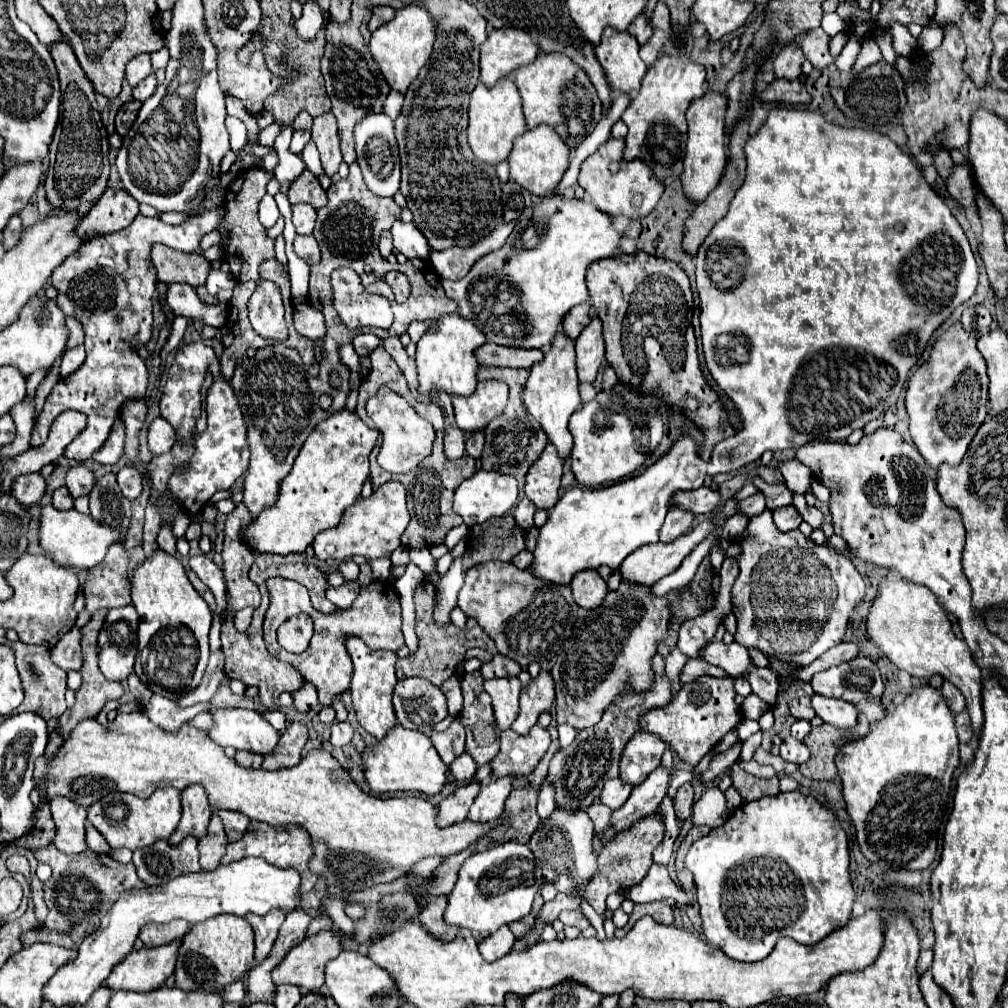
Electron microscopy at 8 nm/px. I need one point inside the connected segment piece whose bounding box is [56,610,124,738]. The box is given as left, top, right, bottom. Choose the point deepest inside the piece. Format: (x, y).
(95, 691)

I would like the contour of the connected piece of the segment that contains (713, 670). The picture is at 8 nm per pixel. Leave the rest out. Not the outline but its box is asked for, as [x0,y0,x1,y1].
[680,658,726,684]

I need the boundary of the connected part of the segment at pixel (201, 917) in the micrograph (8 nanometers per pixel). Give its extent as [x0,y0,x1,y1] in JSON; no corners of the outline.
[44,858,300,1006]

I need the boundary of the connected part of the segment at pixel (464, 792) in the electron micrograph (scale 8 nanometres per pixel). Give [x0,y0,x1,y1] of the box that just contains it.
[438,776,482,826]

